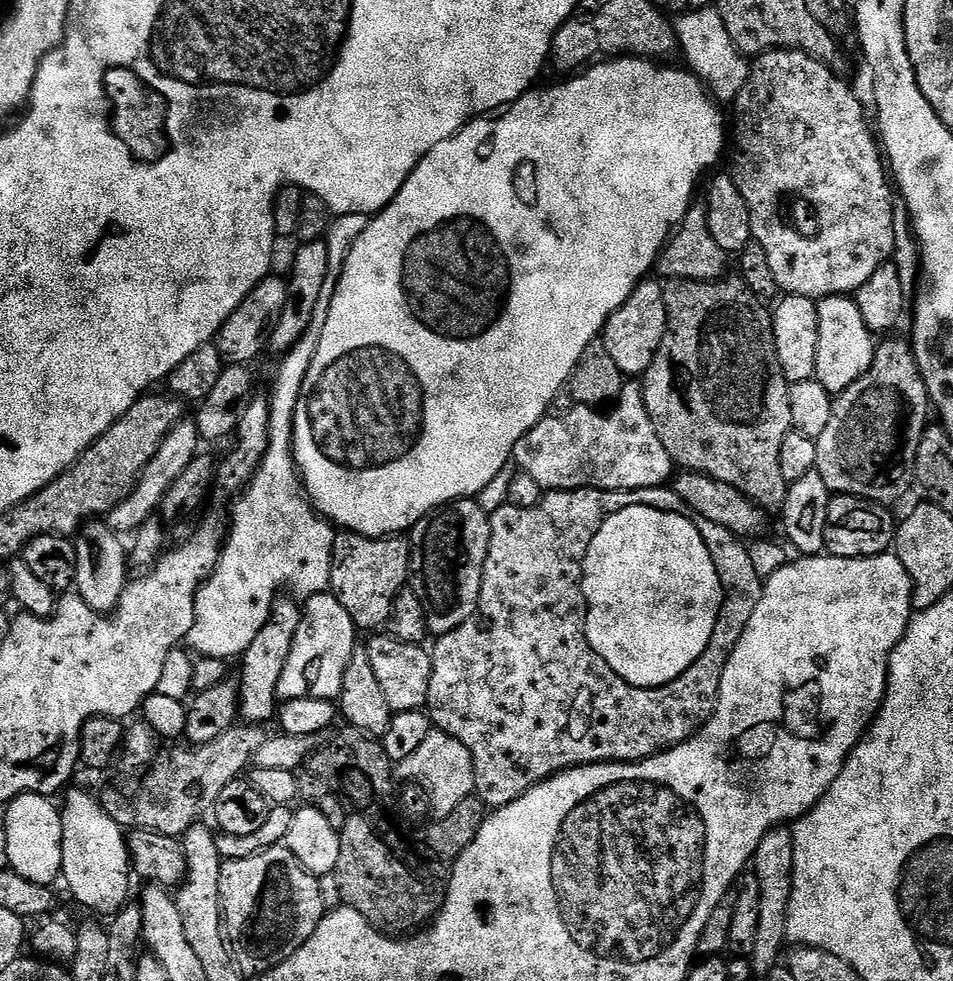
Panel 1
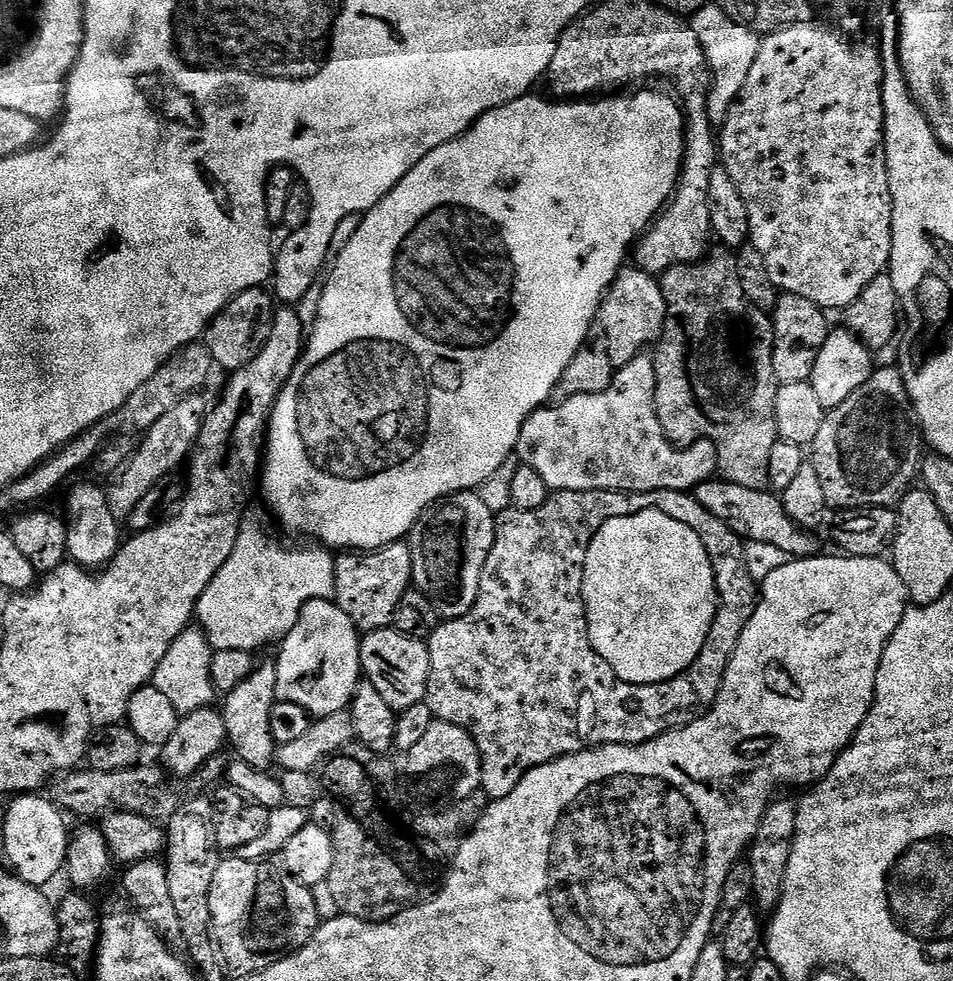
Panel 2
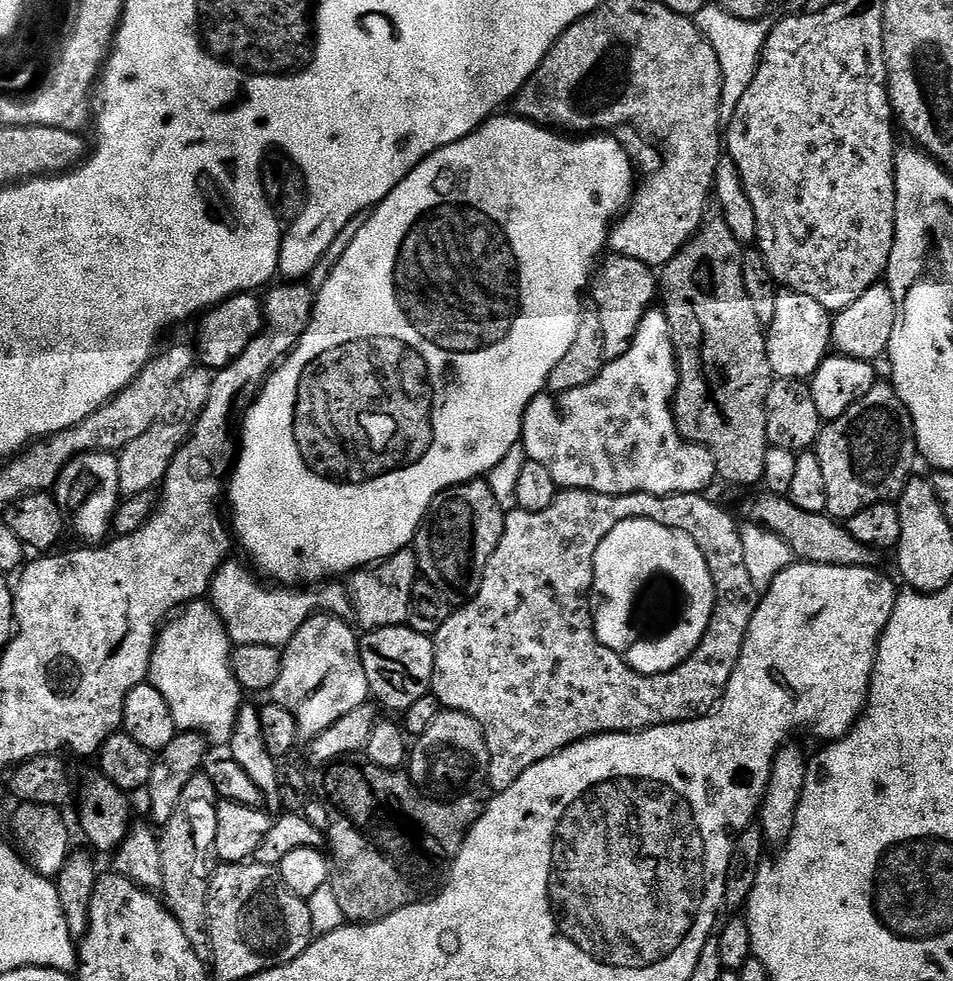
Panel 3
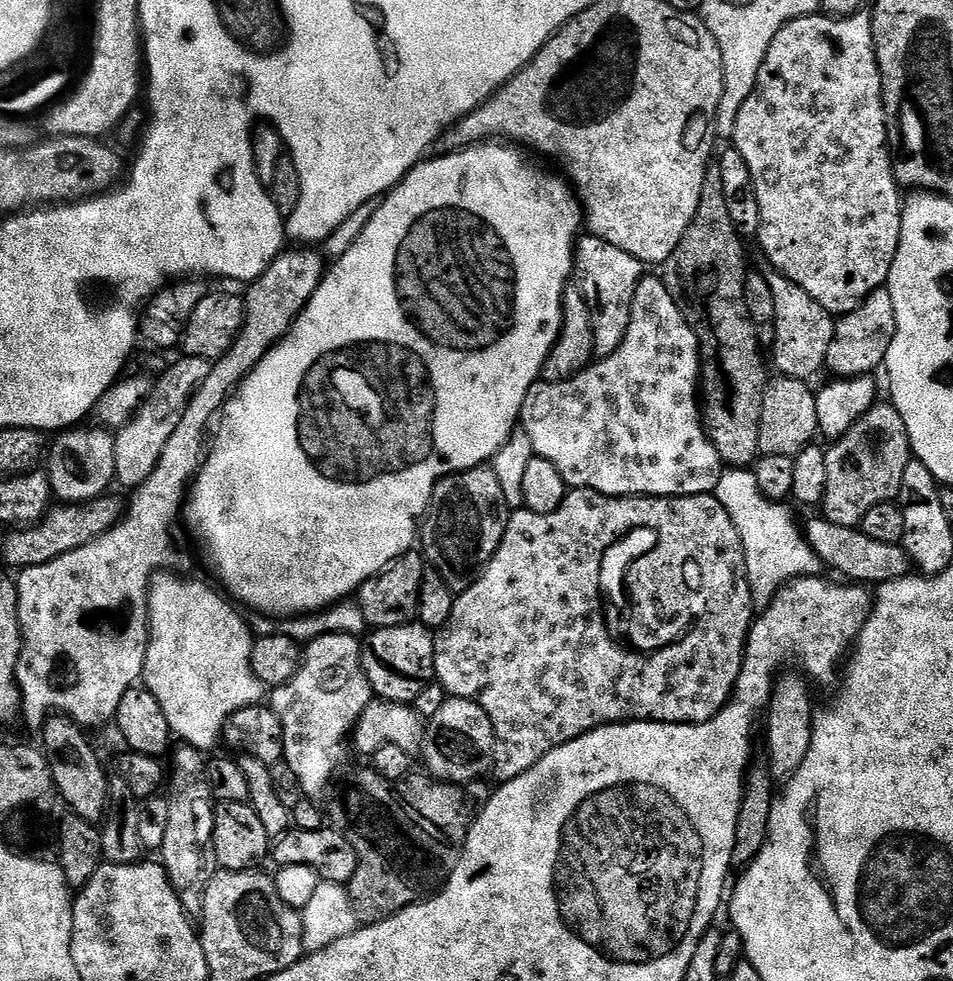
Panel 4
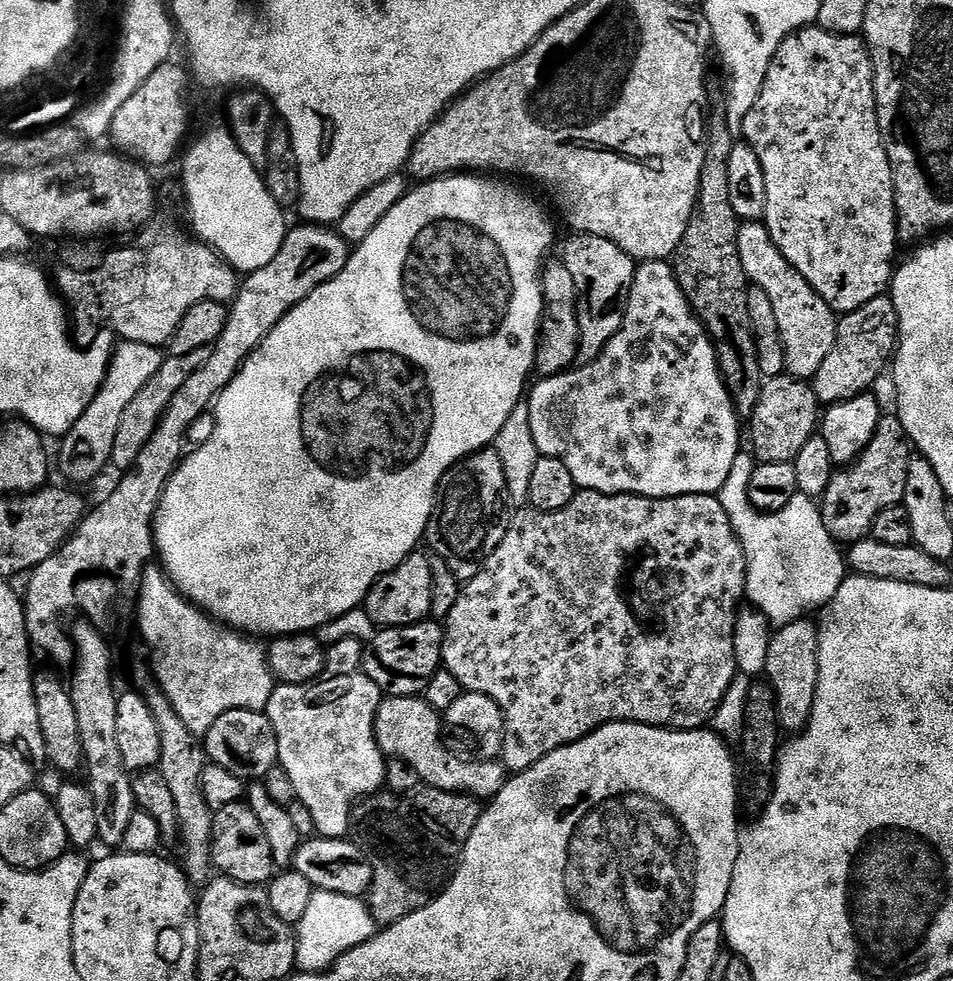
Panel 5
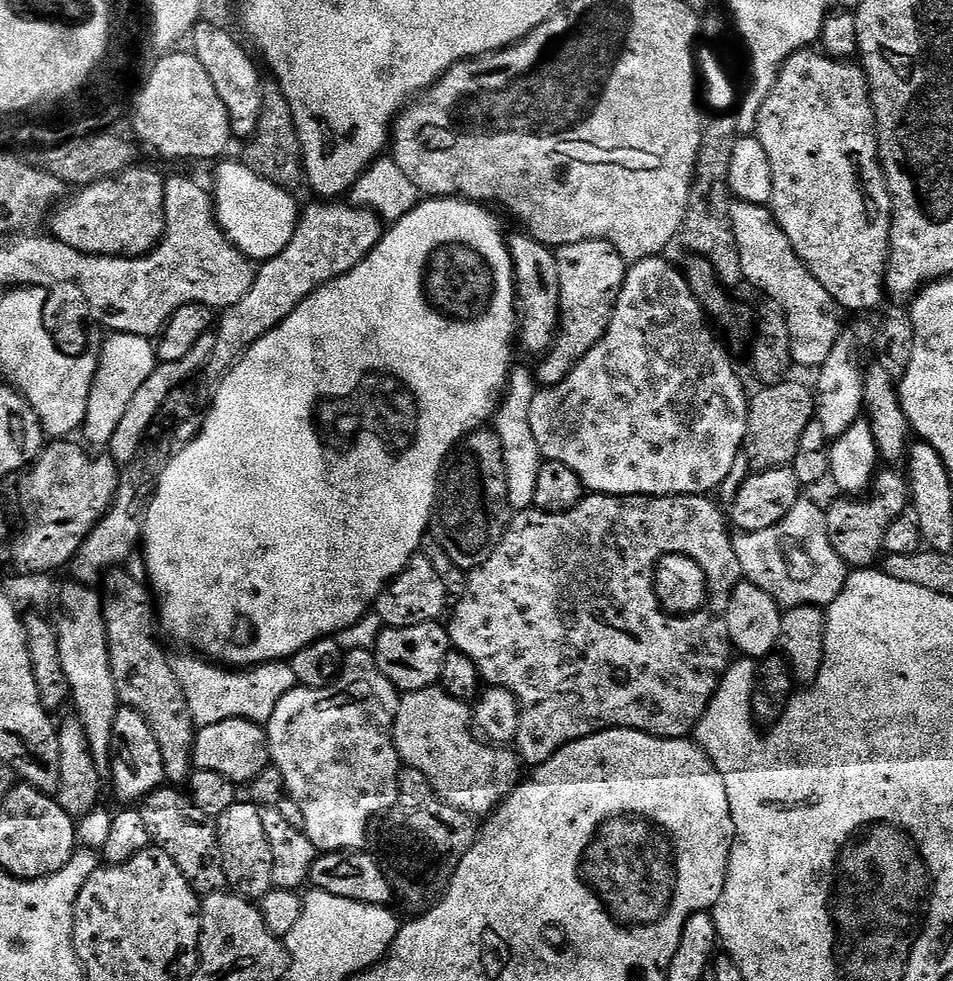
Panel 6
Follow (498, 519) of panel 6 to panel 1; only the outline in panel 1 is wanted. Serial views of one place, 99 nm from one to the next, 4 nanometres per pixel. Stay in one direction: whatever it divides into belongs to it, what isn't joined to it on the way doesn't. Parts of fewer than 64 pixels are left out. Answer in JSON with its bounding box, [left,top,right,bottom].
[408,498,490,637]

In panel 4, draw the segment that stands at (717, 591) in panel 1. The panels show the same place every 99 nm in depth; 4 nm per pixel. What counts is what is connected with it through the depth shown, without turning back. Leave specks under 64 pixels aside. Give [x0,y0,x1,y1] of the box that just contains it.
[598,524,706,652]

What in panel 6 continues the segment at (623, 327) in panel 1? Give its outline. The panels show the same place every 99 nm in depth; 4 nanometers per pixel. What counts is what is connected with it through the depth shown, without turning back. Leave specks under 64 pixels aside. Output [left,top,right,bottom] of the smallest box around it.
[534,240,629,388]

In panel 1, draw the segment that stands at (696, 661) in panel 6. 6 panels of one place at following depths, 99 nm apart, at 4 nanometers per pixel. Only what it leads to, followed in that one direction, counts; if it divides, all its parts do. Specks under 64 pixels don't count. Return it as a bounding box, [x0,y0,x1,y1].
[426,486,764,809]

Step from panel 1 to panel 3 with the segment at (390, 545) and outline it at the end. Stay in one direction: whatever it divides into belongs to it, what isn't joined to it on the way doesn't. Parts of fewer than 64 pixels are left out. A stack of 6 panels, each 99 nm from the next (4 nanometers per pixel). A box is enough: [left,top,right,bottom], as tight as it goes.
[346,547,420,630]

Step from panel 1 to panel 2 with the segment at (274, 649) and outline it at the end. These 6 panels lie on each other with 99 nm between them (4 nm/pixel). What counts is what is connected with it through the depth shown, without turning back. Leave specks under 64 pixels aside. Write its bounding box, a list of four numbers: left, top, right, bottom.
[222,663,278,769]

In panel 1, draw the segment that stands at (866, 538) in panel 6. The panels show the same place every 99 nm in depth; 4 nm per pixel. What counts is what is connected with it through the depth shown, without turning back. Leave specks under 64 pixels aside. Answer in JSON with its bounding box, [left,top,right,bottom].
[815,338,930,506]

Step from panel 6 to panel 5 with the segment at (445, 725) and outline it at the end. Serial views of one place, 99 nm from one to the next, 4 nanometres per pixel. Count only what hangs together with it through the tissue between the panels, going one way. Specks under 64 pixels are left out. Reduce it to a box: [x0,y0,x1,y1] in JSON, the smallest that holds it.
[376,696,506,798]

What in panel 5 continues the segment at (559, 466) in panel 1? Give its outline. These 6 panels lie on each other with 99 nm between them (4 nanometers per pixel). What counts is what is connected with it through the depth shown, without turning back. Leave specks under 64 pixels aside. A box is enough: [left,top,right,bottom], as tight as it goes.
[526,260,742,500]

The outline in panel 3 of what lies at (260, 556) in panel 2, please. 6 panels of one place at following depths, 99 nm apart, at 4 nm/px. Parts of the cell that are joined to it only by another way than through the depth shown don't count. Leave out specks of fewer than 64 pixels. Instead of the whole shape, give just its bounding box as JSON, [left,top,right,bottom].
[210,562,352,649]

